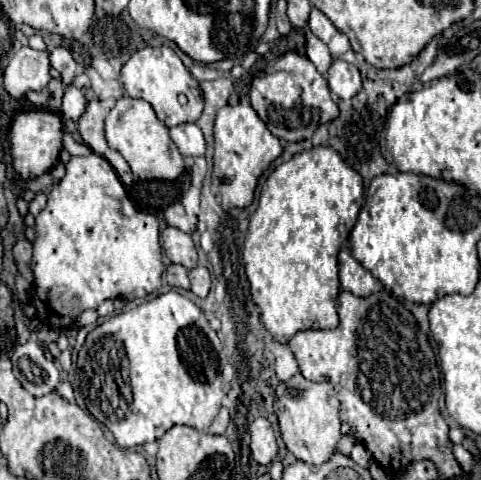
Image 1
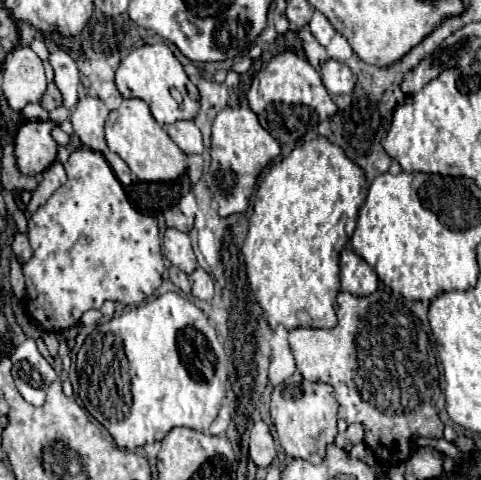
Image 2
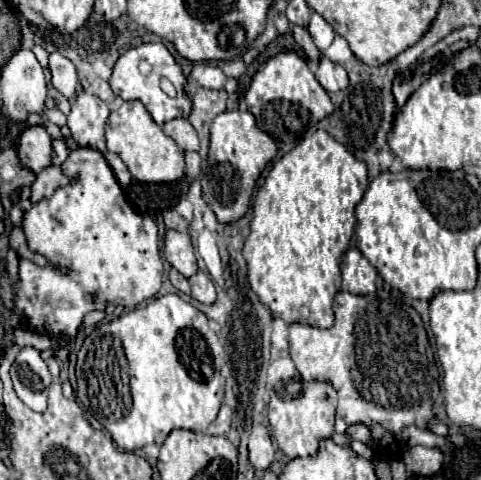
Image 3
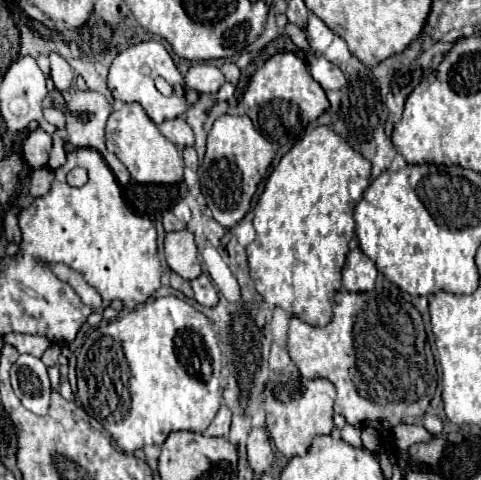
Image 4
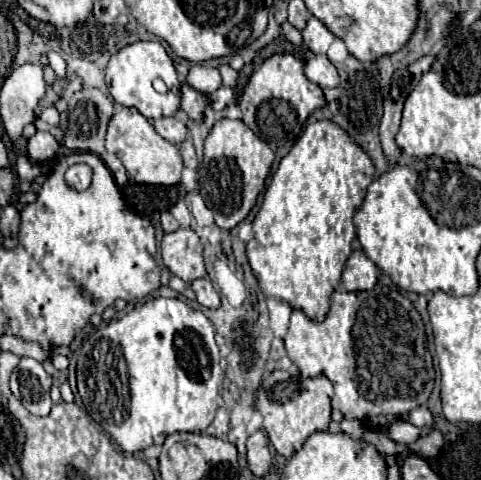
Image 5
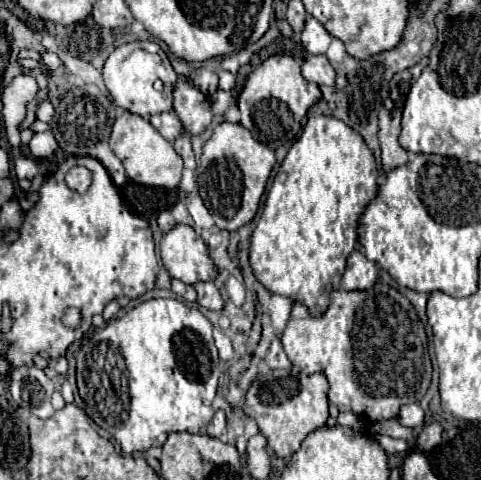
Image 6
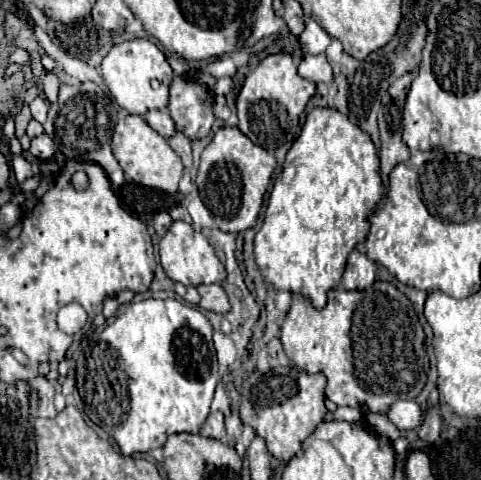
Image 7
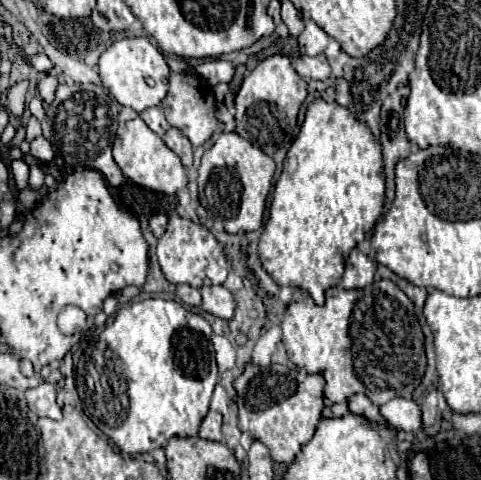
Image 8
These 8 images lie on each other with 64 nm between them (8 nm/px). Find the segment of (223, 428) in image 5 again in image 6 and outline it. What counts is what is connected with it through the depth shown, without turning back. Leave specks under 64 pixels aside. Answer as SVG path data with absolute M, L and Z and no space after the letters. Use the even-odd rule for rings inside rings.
M218 410L218 412L214 414L212 422L204 428L204 432L206 432L208 436L222 438L222 440L224 440L224 436L226 436L226 418L224 418L224 412L222 412L222 410Z

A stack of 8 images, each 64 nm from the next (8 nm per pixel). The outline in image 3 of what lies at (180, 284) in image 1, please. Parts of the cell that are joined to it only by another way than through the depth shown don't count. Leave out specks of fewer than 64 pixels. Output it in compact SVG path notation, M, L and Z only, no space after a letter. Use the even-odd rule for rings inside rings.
M174 268L170 270L170 282L172 282L172 286L176 290L180 290L180 292L184 292L184 294L190 296L190 284L188 284L188 280L178 270L174 270Z

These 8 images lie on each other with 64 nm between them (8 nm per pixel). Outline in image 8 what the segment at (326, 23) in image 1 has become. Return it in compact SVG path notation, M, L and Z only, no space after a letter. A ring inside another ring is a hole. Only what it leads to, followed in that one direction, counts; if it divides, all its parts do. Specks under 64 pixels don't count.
M306 20L304 32L298 36L298 46L300 46L302 54L316 56L326 50L328 40L330 40L330 36L314 20Z

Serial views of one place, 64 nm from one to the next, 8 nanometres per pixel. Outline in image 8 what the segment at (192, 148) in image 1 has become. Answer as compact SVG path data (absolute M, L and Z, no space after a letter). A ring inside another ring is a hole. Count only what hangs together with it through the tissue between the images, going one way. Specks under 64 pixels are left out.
M148 108L148 110L140 112L138 116L140 116L140 118L146 122L146 126L148 126L154 134L158 134L158 136L164 136L164 132L170 128L170 124L166 122L166 118L164 118L164 114L162 114L160 108Z

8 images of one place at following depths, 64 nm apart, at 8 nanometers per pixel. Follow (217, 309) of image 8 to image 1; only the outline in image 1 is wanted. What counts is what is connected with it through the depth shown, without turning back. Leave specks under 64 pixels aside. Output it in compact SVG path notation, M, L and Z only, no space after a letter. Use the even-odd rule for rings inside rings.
M196 266L188 272L188 278L192 282L192 292L200 298L206 298L210 292L210 272L204 266Z

